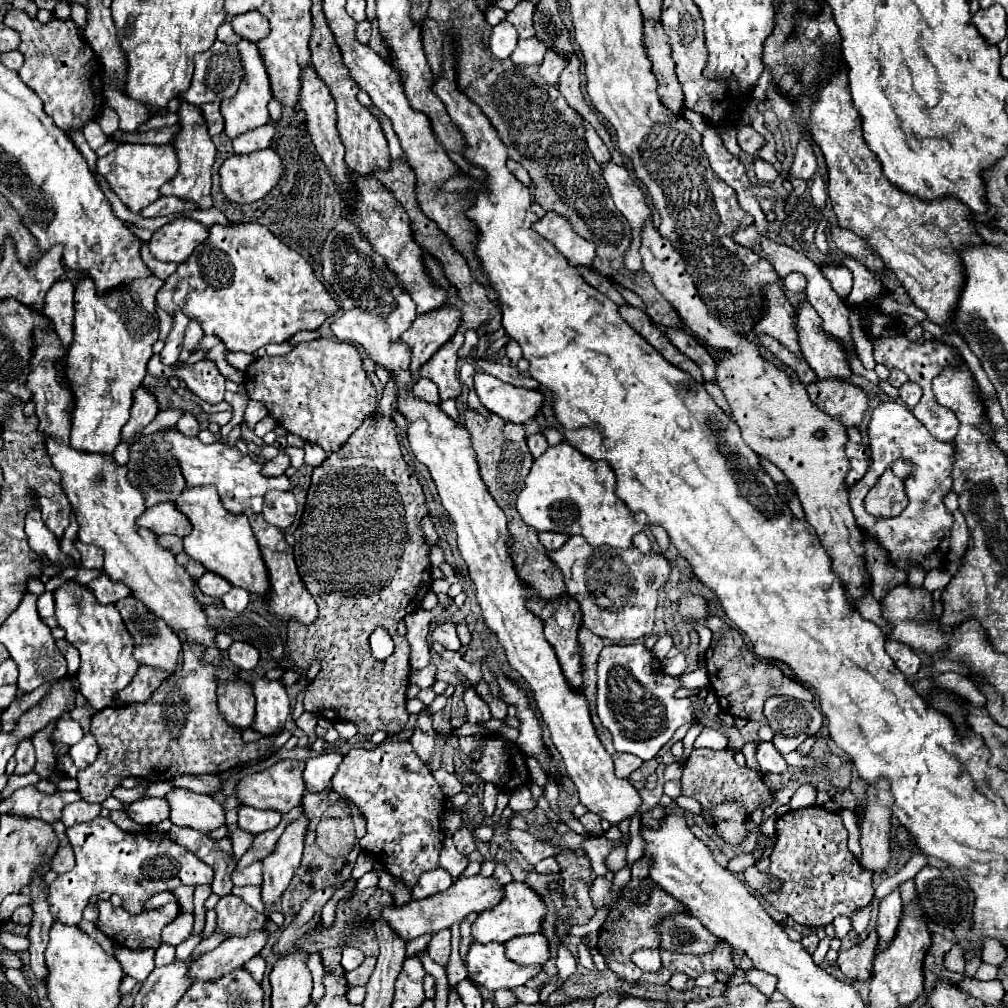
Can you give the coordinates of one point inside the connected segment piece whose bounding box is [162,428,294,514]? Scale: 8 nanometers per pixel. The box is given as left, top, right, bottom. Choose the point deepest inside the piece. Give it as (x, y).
(240, 482)

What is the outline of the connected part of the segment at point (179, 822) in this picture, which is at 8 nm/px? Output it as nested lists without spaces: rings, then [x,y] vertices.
[[[176,788],[166,798],[172,806],[170,820],[176,826],[194,828],[204,834],[218,830],[220,826],[226,826],[226,816],[224,816],[222,804],[216,802],[208,794],[196,794],[196,792],[184,790],[184,788]]]

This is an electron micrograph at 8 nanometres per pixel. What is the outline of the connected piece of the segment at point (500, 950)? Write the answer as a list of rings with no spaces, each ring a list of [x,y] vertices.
[[[474,942],[468,956],[466,956],[466,968],[468,976],[476,986],[498,986],[488,990],[500,990],[500,988],[516,988],[526,984],[530,978],[534,978],[542,966],[520,966],[512,962],[506,952],[504,944],[488,942],[478,944]]]

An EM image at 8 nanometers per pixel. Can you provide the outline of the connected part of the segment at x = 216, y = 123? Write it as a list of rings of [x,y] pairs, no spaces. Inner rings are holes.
[[[220,102],[204,104],[202,106],[202,114],[206,118],[210,136],[218,136],[218,134],[224,132],[224,118],[222,118],[222,112],[220,112]]]

